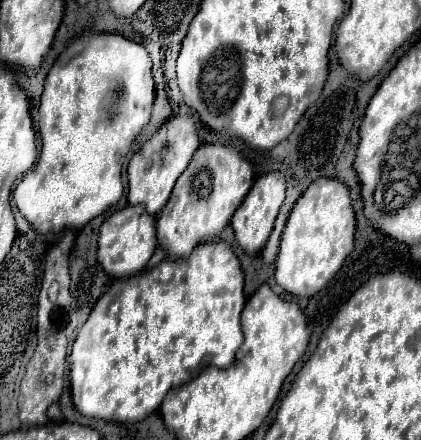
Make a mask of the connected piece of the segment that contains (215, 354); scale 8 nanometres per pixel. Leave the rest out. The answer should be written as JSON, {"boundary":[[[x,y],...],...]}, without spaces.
{"boundary":[[[206,242],[200,244],[198,248],[194,248],[194,252],[190,254],[190,258],[186,260],[164,260],[160,262],[154,270],[150,272],[140,272],[132,278],[126,280],[114,280],[112,286],[108,288],[108,292],[96,302],[94,310],[90,312],[88,320],[84,322],[84,326],[78,332],[78,338],[72,346],[72,354],[70,354],[70,386],[72,386],[72,402],[76,406],[76,410],[88,418],[100,418],[100,420],[108,420],[108,422],[138,422],[144,420],[148,414],[152,414],[154,410],[160,408],[164,396],[174,390],[184,386],[188,380],[194,380],[204,368],[208,366],[218,366],[218,368],[228,368],[234,362],[236,350],[242,344],[242,326],[240,326],[240,312],[246,304],[246,296],[244,296],[244,274],[240,270],[240,262],[236,258],[236,254],[232,252],[232,248],[224,242]]]}

